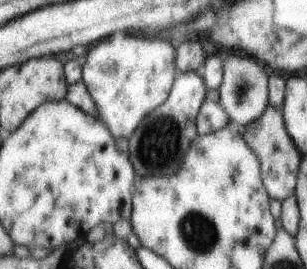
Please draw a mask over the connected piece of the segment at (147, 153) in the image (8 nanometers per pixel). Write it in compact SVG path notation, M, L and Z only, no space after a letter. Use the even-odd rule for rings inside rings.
M200 71L179 72L174 76L167 99L159 107L150 111L130 135L129 157L137 176L166 176L178 172L191 141L198 135L196 117L207 92Z

